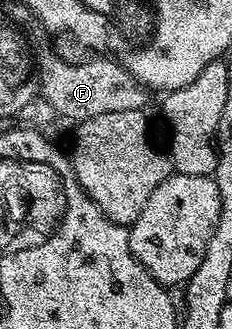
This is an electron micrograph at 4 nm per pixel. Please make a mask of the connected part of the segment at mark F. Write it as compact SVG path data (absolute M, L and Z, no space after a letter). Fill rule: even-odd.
M39 36L33 40L33 52L37 57L37 76L39 72L39 92L47 99L47 104L55 112L60 112L67 120L78 122L97 118L99 114L118 114L121 110L146 109L148 89L137 82L122 63L103 58L87 58L80 64L62 60L57 53L51 52L47 45L48 37Z

